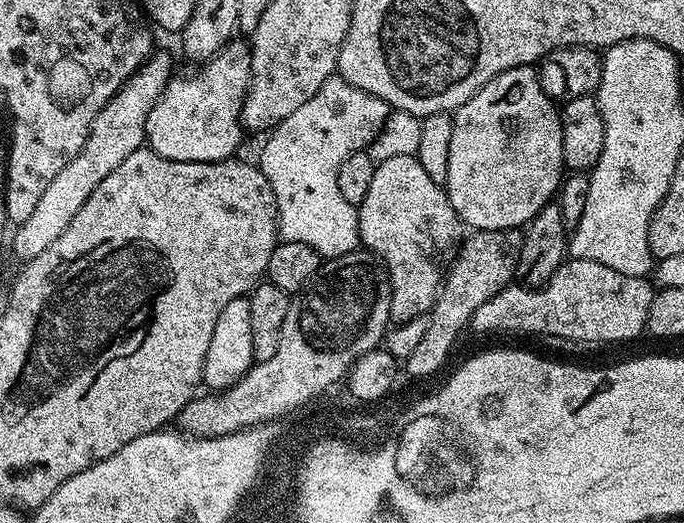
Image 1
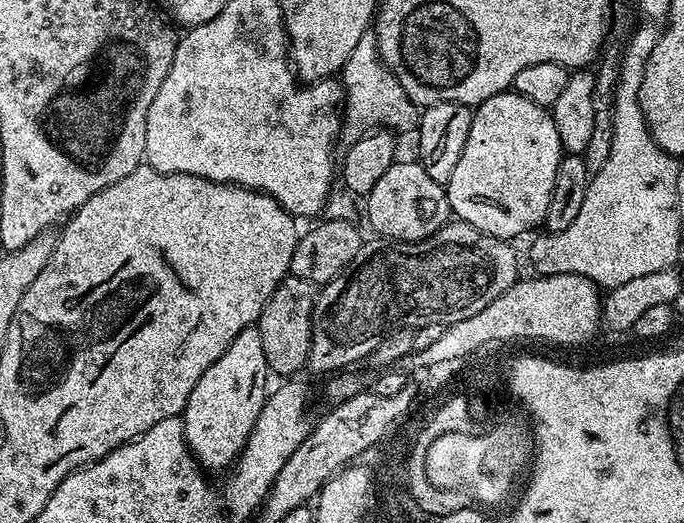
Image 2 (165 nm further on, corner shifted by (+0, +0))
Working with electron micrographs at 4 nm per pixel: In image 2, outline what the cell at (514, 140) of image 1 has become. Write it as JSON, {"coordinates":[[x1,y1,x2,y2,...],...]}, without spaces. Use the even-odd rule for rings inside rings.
{"coordinates":[[515,90,486,98,475,105,466,146,462,146,458,166,454,166,454,174,450,174,446,185,451,215,499,240,511,241,512,236,520,236,531,228,539,229,546,218,561,157,558,126,554,126,549,109,530,102,530,98]]}

